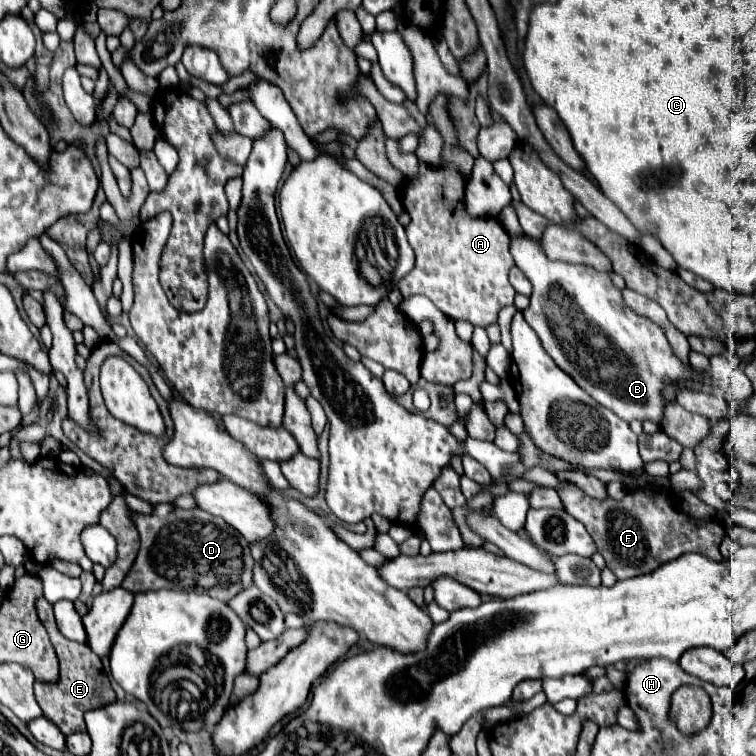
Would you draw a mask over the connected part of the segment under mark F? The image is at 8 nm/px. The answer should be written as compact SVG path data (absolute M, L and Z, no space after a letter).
M563 482L557 486L557 494L565 510L585 524L587 532L597 544L599 554L605 558L607 568L619 580L649 574L657 566L681 556L683 552L697 552L713 560L721 560L721 526L725 524L715 520L695 524L695 520L677 506L677 500L671 492L657 488L651 490L653 494L647 494L645 490L629 490L623 500L613 500L611 496L607 496L605 500L595 500L573 482Z

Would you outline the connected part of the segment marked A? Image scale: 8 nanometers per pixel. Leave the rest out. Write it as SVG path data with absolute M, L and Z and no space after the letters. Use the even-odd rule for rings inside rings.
M445 94L433 98L429 114L443 138L443 154L439 166L419 162L419 172L407 178L407 186L399 188L403 210L411 216L411 228L407 226L405 230L417 262L413 272L409 272L397 288L403 298L415 294L427 296L451 320L465 320L485 328L497 322L499 310L513 304L515 298L515 290L507 278L509 270L515 266L509 252L509 236L497 218L475 218L465 210L465 184L475 158L459 146L457 128L447 112Z

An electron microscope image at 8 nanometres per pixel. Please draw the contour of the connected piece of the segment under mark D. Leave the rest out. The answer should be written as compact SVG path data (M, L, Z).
M157 504L151 516L133 514L133 520L141 536L141 548L133 568L121 582L121 588L133 594L145 592L145 590L161 590L161 588L191 590L199 594L209 594L221 602L229 602L237 592L253 584L253 558L249 556L247 540L241 538L235 528L229 528L225 520L217 516L209 516L199 508L181 510L181 508L175 508L173 504Z

